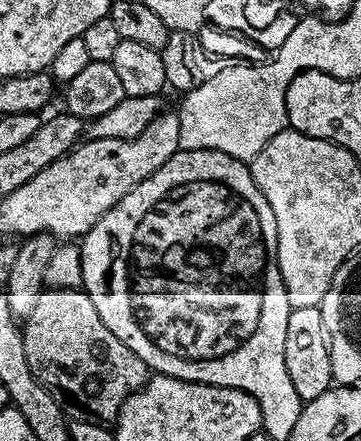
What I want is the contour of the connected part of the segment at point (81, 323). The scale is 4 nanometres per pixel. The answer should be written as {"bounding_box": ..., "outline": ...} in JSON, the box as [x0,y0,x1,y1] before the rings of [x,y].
{"bounding_box":[21,288,151,423],"outline":[[[81,288],[68,290],[42,289],[39,300],[35,300],[35,308],[31,308],[29,317],[24,319],[21,336],[23,352],[27,352],[27,364],[47,389],[53,391],[53,398],[64,412],[66,419],[74,422],[116,423],[117,414],[123,403],[137,393],[151,377],[149,367],[115,336],[103,324],[99,312],[95,312],[95,304],[91,304],[88,294]]]}

